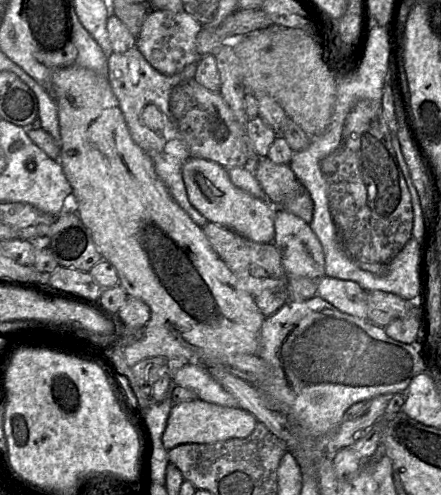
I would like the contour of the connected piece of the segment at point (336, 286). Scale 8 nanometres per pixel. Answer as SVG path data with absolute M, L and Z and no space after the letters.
M328 276L315 281L317 296L343 313L367 319L367 291L357 283Z

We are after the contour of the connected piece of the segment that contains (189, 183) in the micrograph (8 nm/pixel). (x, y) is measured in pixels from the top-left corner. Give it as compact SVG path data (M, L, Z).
M190 157L183 165L182 175L191 205L208 222L231 229L253 242L273 242L276 206L236 187L229 178L228 169L211 160Z

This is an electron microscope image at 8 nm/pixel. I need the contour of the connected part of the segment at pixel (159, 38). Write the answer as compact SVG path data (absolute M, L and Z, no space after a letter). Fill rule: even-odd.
M152 9L136 37L136 48L157 71L165 75L174 75L203 57L197 52L197 36L202 28L203 26L184 10L173 12Z

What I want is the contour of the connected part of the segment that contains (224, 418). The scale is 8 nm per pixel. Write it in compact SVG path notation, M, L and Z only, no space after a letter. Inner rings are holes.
M202 399L182 402L172 407L162 436L167 451L188 443L215 443L229 439L247 438L255 429L257 420L240 407L226 407Z

